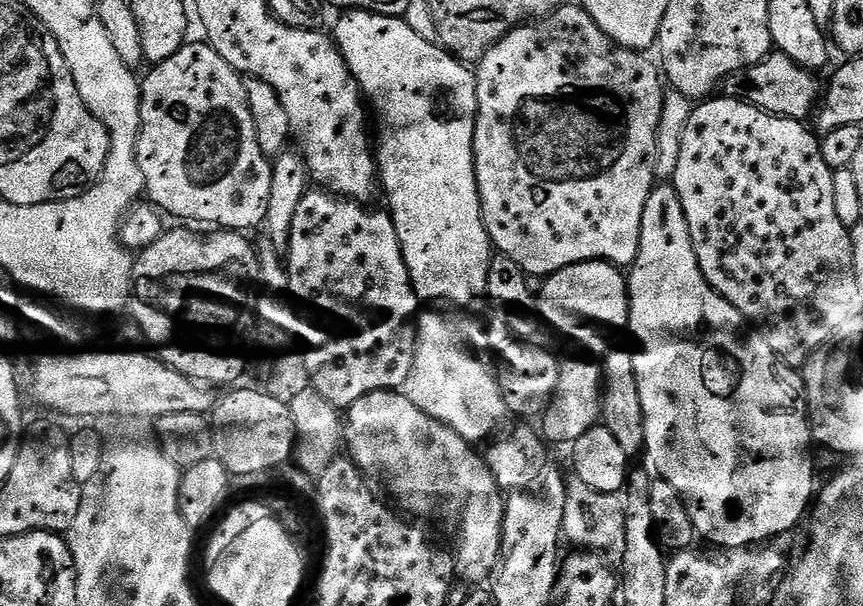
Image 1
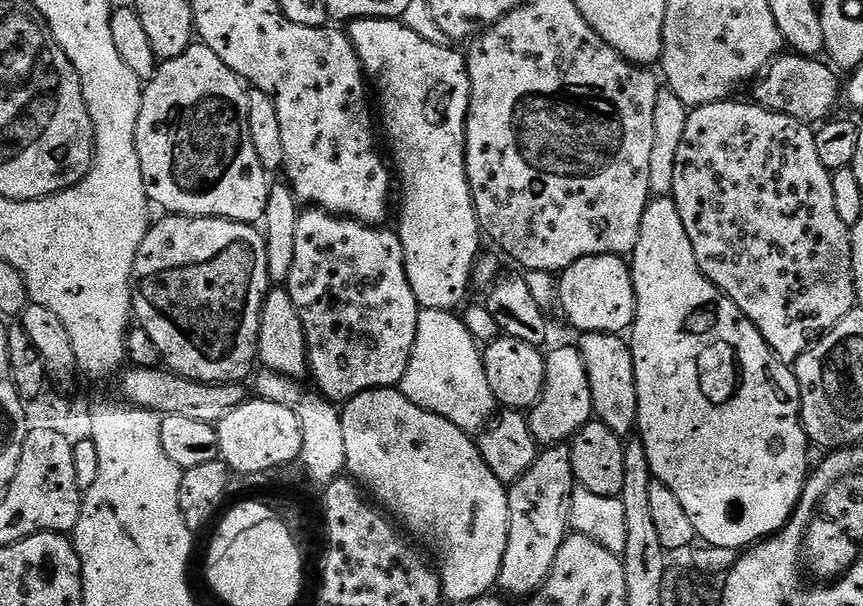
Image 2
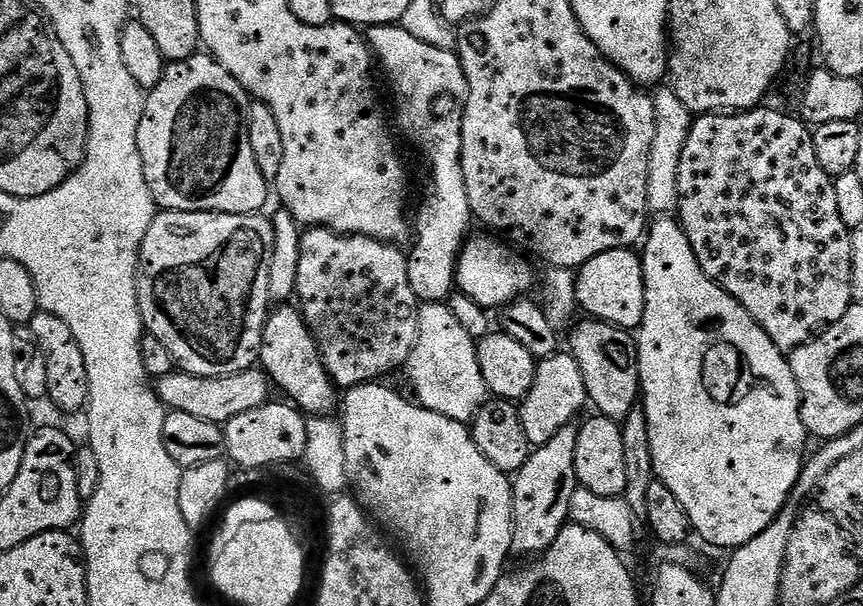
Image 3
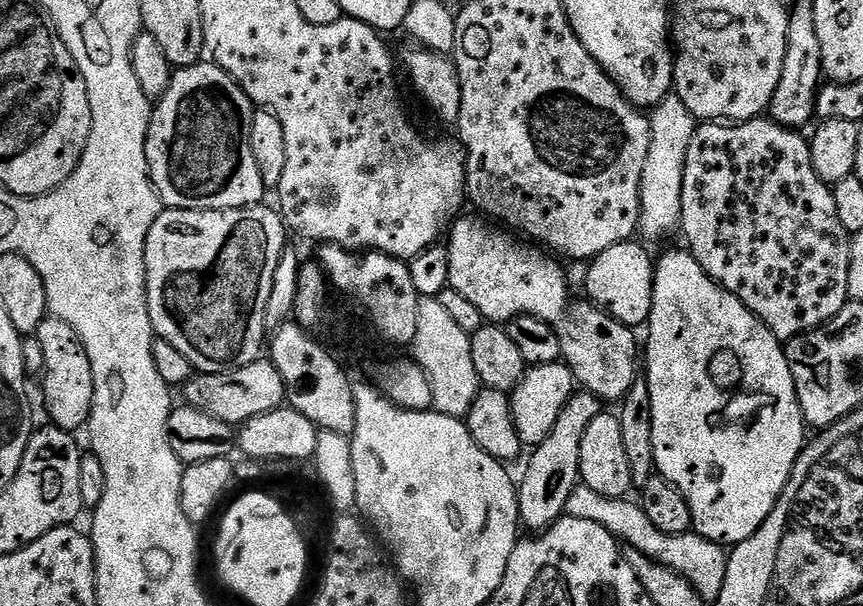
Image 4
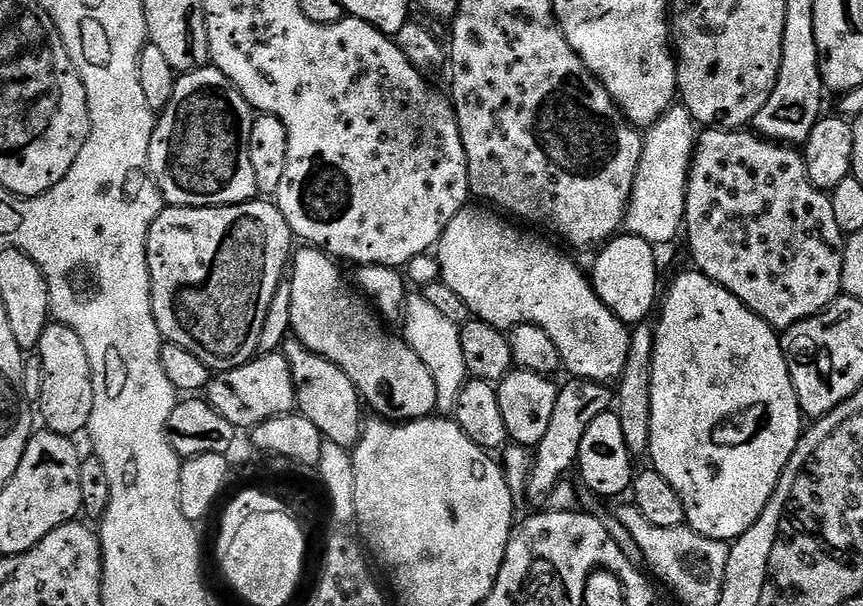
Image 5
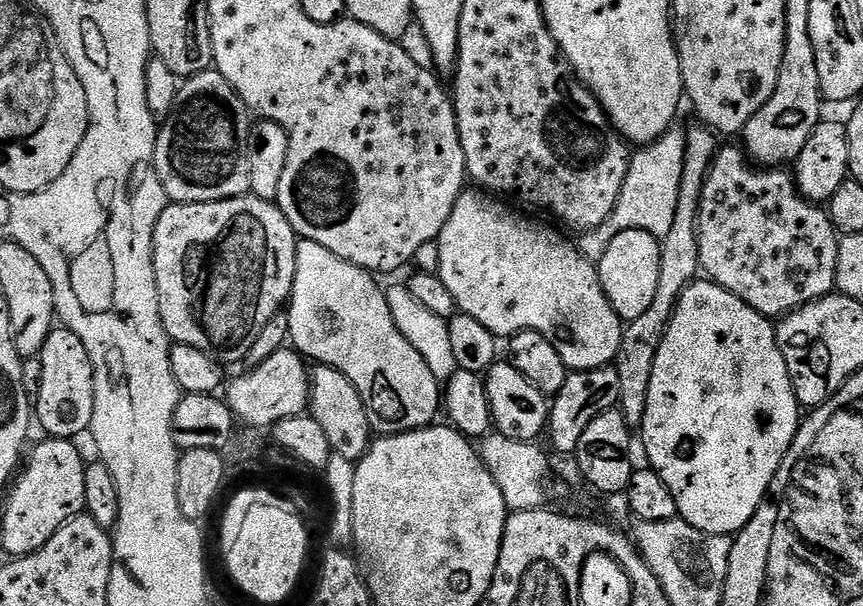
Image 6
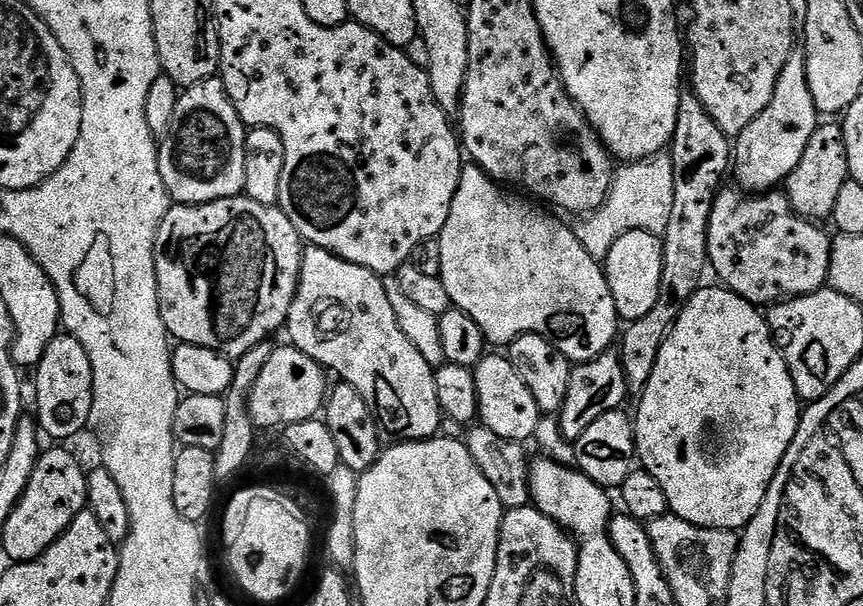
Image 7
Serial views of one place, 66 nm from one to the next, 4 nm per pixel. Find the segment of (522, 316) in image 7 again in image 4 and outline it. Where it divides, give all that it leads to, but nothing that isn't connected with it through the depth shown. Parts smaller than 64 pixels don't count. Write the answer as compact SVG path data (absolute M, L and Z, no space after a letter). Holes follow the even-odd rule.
M472 216L466 217L465 220L457 219L451 225L447 233L448 256L440 246L433 246L410 261L408 269L410 278L414 278L414 290L420 293L421 297L439 297L440 291L450 285L454 290L458 290L458 294L464 295L474 306L478 306L478 310L488 322L507 322L513 320L515 316L537 316L539 320L549 322L562 319L564 311L568 308L568 280L560 269L561 261L545 254L531 243L521 242L515 235L493 226L487 219ZM583 302L576 308L576 328L560 332L560 355L575 376L583 391L594 394L601 402L619 402L637 380L636 335L628 325L618 322L613 316L591 302Z

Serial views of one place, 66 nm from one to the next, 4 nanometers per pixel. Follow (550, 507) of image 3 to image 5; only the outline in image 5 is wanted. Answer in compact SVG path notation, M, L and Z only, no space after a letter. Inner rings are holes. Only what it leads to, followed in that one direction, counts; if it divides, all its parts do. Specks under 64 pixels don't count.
M579 378L569 379L569 384L560 384L554 402L554 415L550 418L550 427L546 430L546 435L542 437L542 442L534 449L534 459L532 461L532 472L528 476L527 499L547 501L549 494L558 486L561 480L569 475L568 471L573 471L574 465L580 459L580 447L582 437L586 434L586 429L590 427L590 422L598 418L598 414L609 411L614 404L614 392L607 383L598 380L581 380Z

